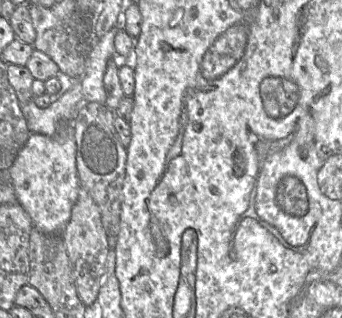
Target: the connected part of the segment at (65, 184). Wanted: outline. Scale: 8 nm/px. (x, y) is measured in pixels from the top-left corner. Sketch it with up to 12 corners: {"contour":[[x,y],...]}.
{"contour":[[74,122],[31,133],[8,172],[33,226],[60,234],[80,189]]}

